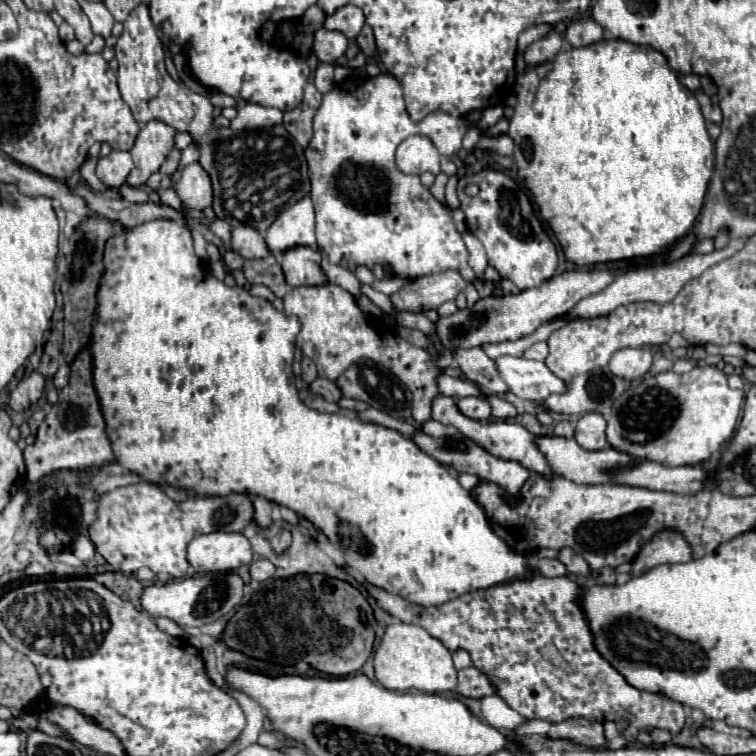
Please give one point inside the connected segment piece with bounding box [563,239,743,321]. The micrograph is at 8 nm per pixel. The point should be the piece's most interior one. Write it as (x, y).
(660, 284)

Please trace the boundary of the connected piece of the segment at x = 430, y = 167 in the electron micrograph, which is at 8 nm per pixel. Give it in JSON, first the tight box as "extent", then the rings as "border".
{"extent":[397,135,441,175],"border":[[[411,135],[397,147],[397,169],[403,173],[437,175],[441,171],[439,159],[435,145],[425,135]]]}

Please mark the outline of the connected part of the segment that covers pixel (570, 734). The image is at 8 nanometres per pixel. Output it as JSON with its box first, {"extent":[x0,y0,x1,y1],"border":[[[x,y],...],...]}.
{"extent":[547,719,607,749],"border":[[[567,719],[563,723],[557,723],[547,733],[551,739],[569,739],[571,743],[585,747],[585,749],[601,749],[607,747],[607,739],[603,735],[601,723],[593,723],[587,719]]]}

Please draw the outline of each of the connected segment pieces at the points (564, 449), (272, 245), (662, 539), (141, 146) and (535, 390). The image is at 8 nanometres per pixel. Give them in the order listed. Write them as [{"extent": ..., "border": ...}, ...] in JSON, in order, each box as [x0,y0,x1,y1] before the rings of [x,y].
[{"extent":[535,437,637,485],"border":[[[535,437],[535,447],[537,451],[543,453],[543,457],[547,459],[551,473],[565,477],[573,483],[579,485],[605,485],[605,483],[613,483],[613,477],[617,471],[621,469],[629,469],[633,465],[637,465],[637,461],[633,457],[629,457],[627,453],[621,453],[617,449],[603,449],[603,451],[583,451],[573,439],[561,439],[561,437]]]},{"extent":[265,197,315,251],"border":[[[309,197],[297,201],[283,211],[267,229],[265,241],[271,251],[287,251],[291,247],[315,247],[315,209]]]},{"extent":[633,531,691,577],"border":[[[663,531],[651,539],[633,561],[633,575],[637,577],[645,569],[663,565],[663,563],[685,563],[691,561],[691,547],[677,531]]]},{"extent":[127,121,175,187],"border":[[[151,121],[141,127],[133,149],[129,151],[135,169],[127,177],[127,185],[143,187],[151,173],[159,171],[167,155],[175,147],[175,131],[161,121]]]},{"extent":[495,355,567,403],"border":[[[503,355],[495,359],[495,365],[509,391],[523,401],[543,403],[549,395],[563,393],[567,389],[567,385],[557,379],[543,361]]]}]

